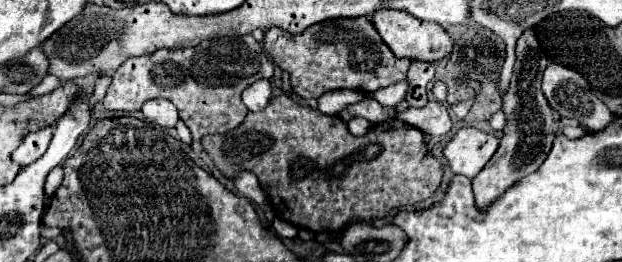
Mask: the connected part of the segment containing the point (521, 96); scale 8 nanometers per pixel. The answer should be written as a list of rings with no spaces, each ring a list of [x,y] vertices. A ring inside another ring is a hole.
[[[526,30],[516,44],[516,66],[514,76],[510,80],[510,88],[502,100],[502,112],[506,114],[506,126],[502,130],[502,140],[496,154],[488,160],[482,172],[472,180],[474,196],[478,208],[488,206],[496,196],[500,196],[506,188],[510,188],[516,180],[532,174],[548,156],[552,142],[558,132],[560,114],[550,108],[548,100],[540,90],[544,68],[548,66],[548,58],[540,52],[540,44],[532,30]]]

